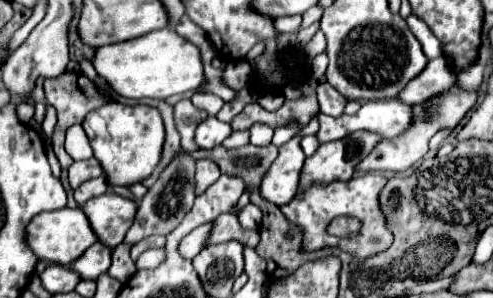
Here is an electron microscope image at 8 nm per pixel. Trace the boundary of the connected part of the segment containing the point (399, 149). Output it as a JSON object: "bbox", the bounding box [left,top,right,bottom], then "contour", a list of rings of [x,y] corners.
{"bbox":[357,88,477,172],"contour":[[[451,88],[451,92],[431,98],[423,104],[415,104],[413,106],[413,126],[391,140],[381,140],[373,152],[357,166],[357,170],[391,170],[391,172],[405,172],[407,168],[411,168],[415,162],[419,162],[427,150],[429,150],[429,140],[435,132],[439,132],[441,128],[455,128],[455,124],[459,124],[459,120],[475,106],[477,102],[477,92],[459,92],[457,88]]]}

